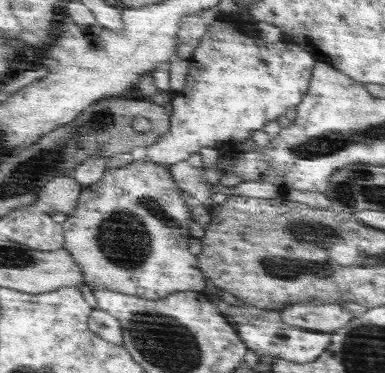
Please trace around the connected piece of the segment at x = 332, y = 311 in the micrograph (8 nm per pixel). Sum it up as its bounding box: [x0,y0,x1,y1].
[279,303,355,334]

